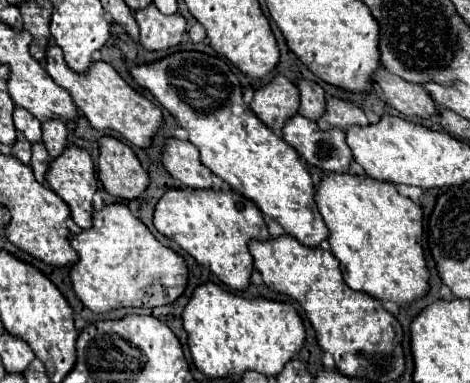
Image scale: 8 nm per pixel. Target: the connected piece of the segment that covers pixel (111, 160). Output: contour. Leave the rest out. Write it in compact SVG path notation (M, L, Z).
M105 135L99 139L99 179L107 193L117 199L139 197L147 183L147 171L123 141Z

